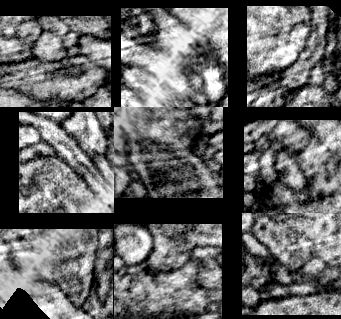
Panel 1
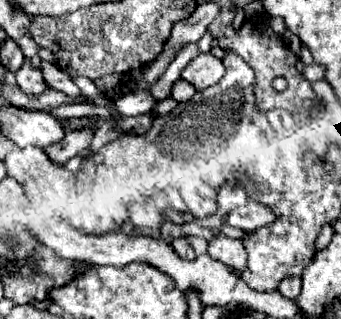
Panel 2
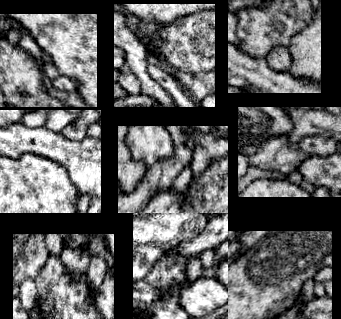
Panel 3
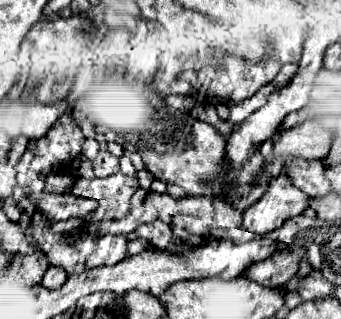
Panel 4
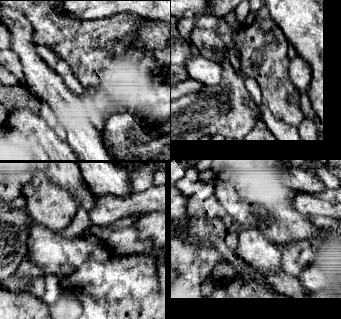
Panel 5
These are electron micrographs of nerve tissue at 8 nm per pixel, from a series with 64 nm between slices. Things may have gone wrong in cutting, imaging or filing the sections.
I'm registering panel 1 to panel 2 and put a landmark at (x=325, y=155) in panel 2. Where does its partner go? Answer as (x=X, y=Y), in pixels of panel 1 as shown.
(x=319, y=261)

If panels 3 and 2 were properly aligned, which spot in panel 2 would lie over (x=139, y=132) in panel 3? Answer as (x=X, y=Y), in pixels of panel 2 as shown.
(x=27, y=125)

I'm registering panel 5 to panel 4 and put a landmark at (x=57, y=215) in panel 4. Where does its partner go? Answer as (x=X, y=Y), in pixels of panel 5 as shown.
(x=313, y=209)

